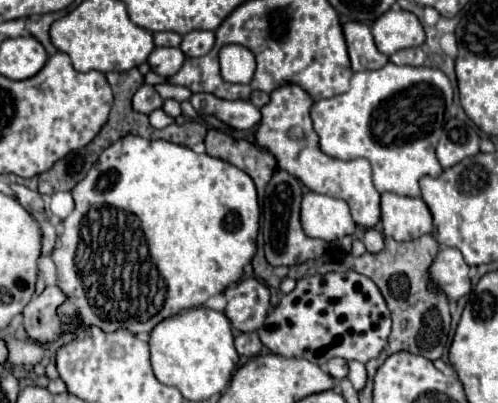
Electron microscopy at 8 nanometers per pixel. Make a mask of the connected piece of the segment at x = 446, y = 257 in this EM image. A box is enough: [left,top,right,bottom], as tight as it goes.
[429,248,471,300]

